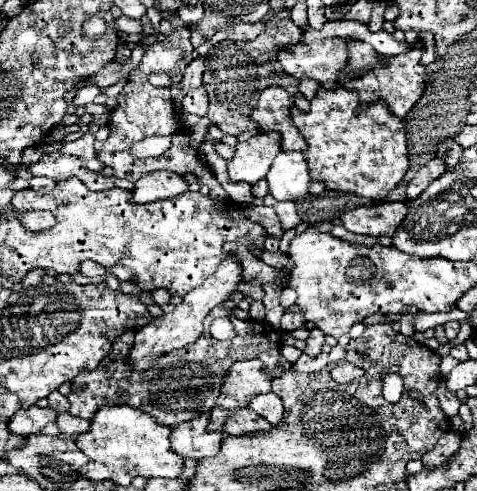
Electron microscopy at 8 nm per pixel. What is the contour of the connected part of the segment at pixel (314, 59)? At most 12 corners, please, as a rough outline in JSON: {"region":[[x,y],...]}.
{"region":[[328,20],[302,42],[278,52],[294,78],[338,88],[348,40],[368,42],[390,58],[414,48],[362,22]]}

